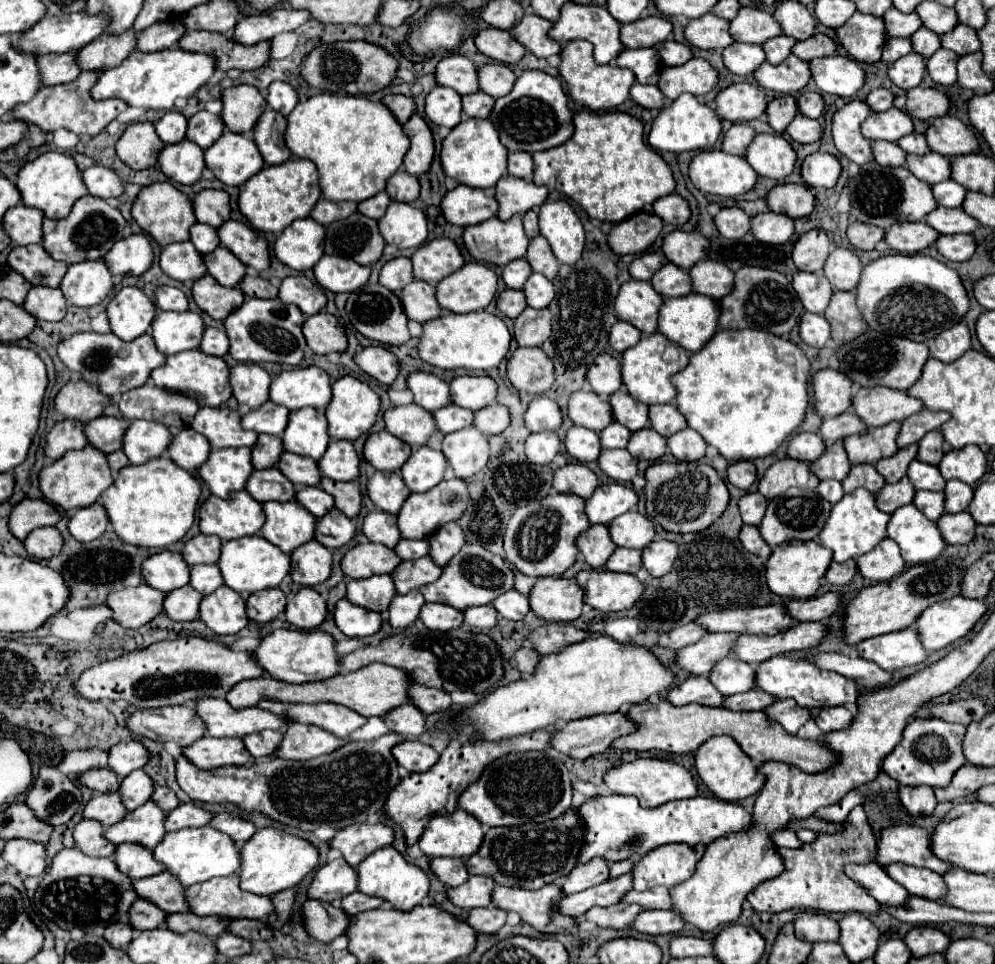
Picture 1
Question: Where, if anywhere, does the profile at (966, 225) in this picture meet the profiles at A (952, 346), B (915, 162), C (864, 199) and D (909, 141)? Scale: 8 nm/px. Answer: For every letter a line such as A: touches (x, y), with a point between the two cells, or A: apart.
A: apart
B: apart
C: touches (930, 211)
D: apart

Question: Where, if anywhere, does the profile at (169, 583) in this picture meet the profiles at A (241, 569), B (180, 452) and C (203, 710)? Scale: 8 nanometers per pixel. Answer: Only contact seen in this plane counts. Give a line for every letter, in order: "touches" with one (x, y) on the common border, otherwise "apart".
A: apart
B: apart
C: apart

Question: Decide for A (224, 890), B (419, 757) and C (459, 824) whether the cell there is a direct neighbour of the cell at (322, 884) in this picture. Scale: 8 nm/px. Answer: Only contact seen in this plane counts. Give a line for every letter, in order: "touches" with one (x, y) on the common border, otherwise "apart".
A: apart
B: apart
C: apart

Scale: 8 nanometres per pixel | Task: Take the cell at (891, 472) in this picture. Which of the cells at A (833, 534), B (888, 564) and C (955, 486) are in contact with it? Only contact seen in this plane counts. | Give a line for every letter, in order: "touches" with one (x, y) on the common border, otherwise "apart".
A: apart
B: apart
C: apart

